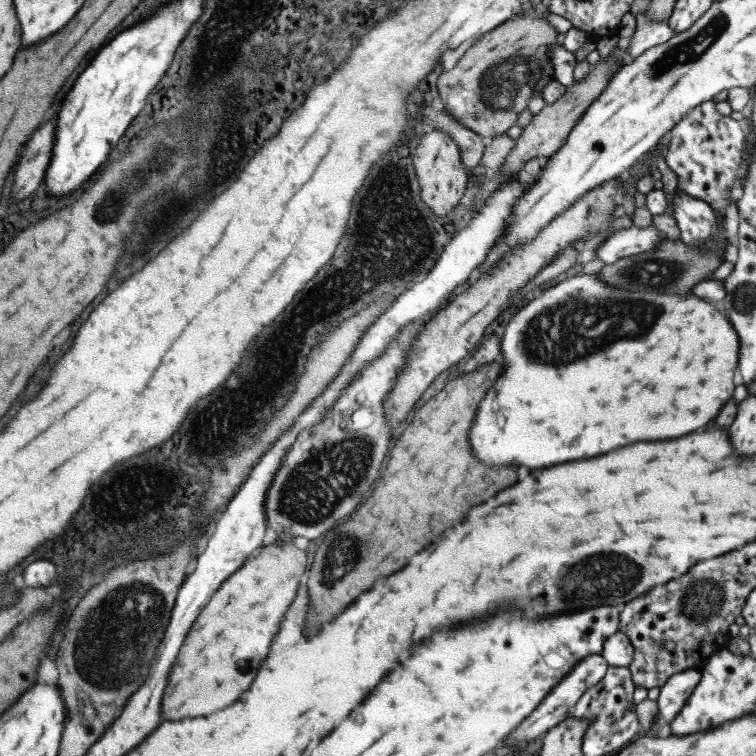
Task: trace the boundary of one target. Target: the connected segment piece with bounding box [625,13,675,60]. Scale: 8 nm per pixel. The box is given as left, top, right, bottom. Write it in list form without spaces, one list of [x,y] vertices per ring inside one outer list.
[[[636,13],[634,18],[636,27],[631,39],[629,39],[629,43],[627,43],[627,47],[625,47],[629,60],[639,56],[644,50],[669,40],[675,33],[667,22],[648,20],[644,13]]]

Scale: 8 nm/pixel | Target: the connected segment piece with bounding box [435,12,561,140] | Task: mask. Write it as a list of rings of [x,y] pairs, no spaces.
[[[527,12],[513,16],[486,32],[457,60],[451,70],[441,72],[435,82],[448,116],[486,140],[505,133],[516,125],[518,114],[526,109],[528,98],[535,93],[540,94],[547,82],[554,80],[548,48],[560,38],[546,17],[533,18]]]

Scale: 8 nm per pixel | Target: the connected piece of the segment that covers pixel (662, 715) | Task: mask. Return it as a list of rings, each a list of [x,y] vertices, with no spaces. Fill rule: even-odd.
[[[685,669],[667,678],[659,687],[659,693],[655,700],[658,715],[656,721],[647,731],[649,735],[654,734],[659,725],[663,726],[663,724],[669,723],[674,714],[681,710],[699,679],[699,669]]]

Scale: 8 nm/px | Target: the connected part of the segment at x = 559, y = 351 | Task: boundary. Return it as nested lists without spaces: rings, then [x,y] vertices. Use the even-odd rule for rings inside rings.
[[[595,273],[575,275],[548,289],[542,289],[541,295],[533,298],[509,319],[500,340],[503,356],[501,376],[498,375],[495,383],[485,393],[485,398],[479,402],[469,430],[471,450],[475,452],[479,462],[489,466],[515,464],[525,468],[547,468],[551,464],[561,464],[567,460],[599,456],[633,442],[673,440],[689,434],[701,428],[705,422],[713,420],[719,408],[731,398],[731,378],[737,368],[735,362],[739,356],[737,334],[729,319],[716,309],[714,303],[695,298],[692,294],[669,296],[625,292],[604,284]],[[609,308],[613,320],[611,346],[607,338]]]

